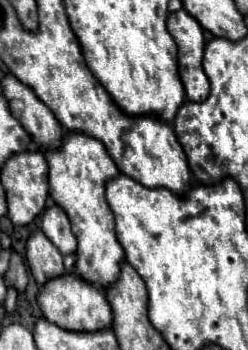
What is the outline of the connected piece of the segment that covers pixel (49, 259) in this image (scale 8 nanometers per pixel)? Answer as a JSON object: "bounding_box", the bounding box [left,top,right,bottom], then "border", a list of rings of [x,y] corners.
{"bounding_box":[26,230,64,286],"border":[[[34,230],[26,240],[26,262],[30,266],[32,276],[36,278],[38,286],[46,280],[64,274],[62,254],[58,248],[44,236],[42,230]]]}

